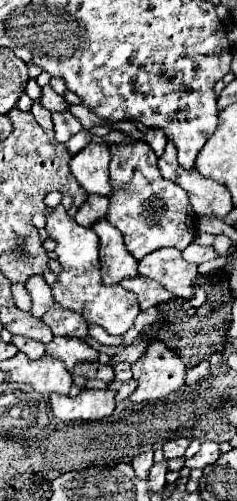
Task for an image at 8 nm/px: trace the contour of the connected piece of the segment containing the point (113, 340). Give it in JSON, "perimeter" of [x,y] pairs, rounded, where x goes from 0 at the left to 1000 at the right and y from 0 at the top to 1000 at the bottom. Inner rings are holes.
{"perimeter":[[[371,647],[376,669],[435,689],[502,689],[515,685],[519,671],[460,669],[426,651],[405,647]]]}

